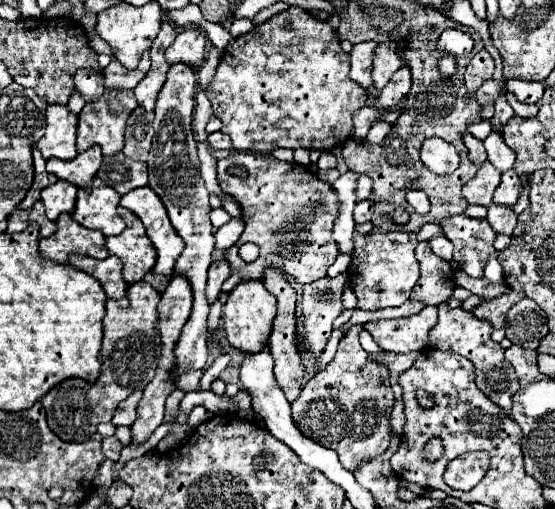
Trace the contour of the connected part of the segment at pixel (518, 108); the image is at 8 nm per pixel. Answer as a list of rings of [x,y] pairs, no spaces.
[[[507,93],[507,101],[509,101],[509,105],[513,107],[513,111],[515,111],[515,115],[519,115],[519,117],[537,117],[537,113],[539,113],[539,109],[537,109],[537,105],[525,105],[525,103],[521,103],[521,101],[517,101],[517,97],[513,95],[513,93]]]

